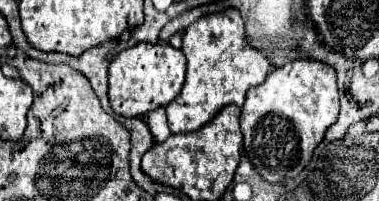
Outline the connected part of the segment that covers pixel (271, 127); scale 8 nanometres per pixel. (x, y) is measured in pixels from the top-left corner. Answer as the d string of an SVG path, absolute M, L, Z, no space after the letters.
M292 60L274 68L268 78L246 96L240 120L246 156L268 182L296 178L336 118L338 84L334 68L320 60Z

